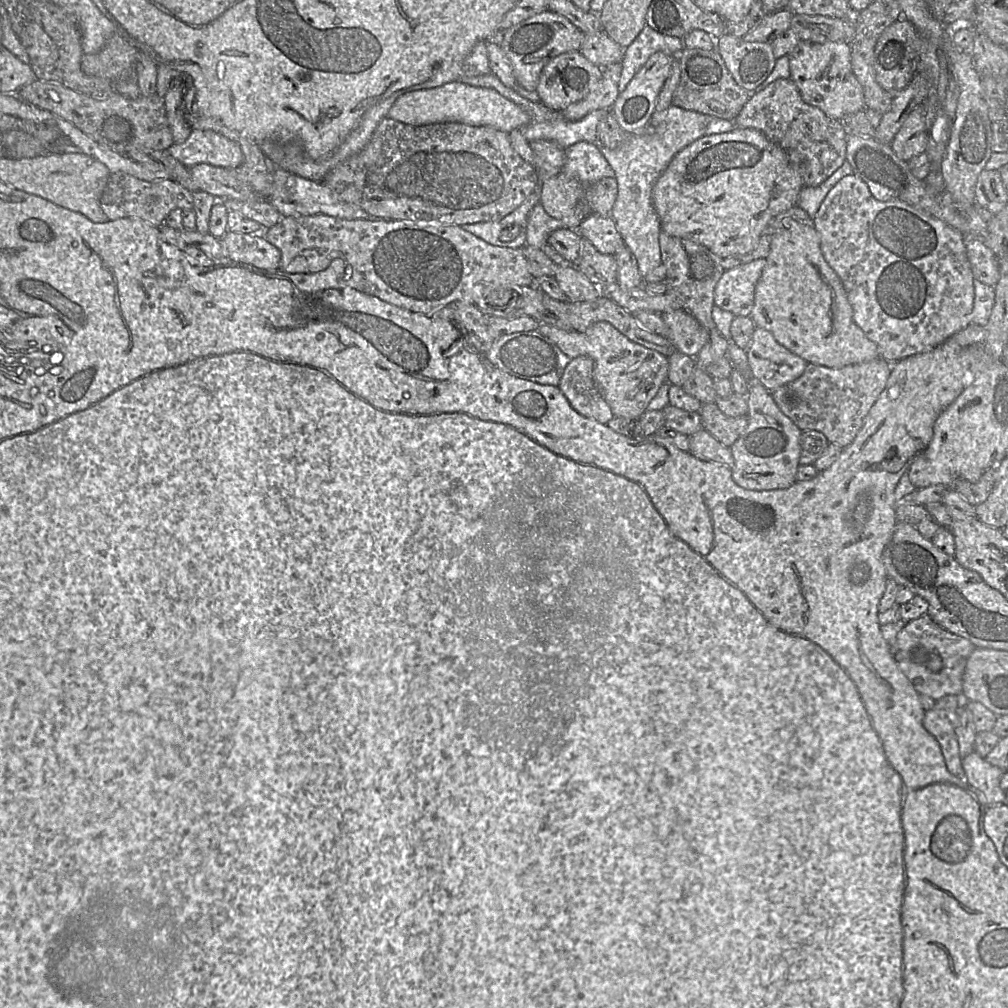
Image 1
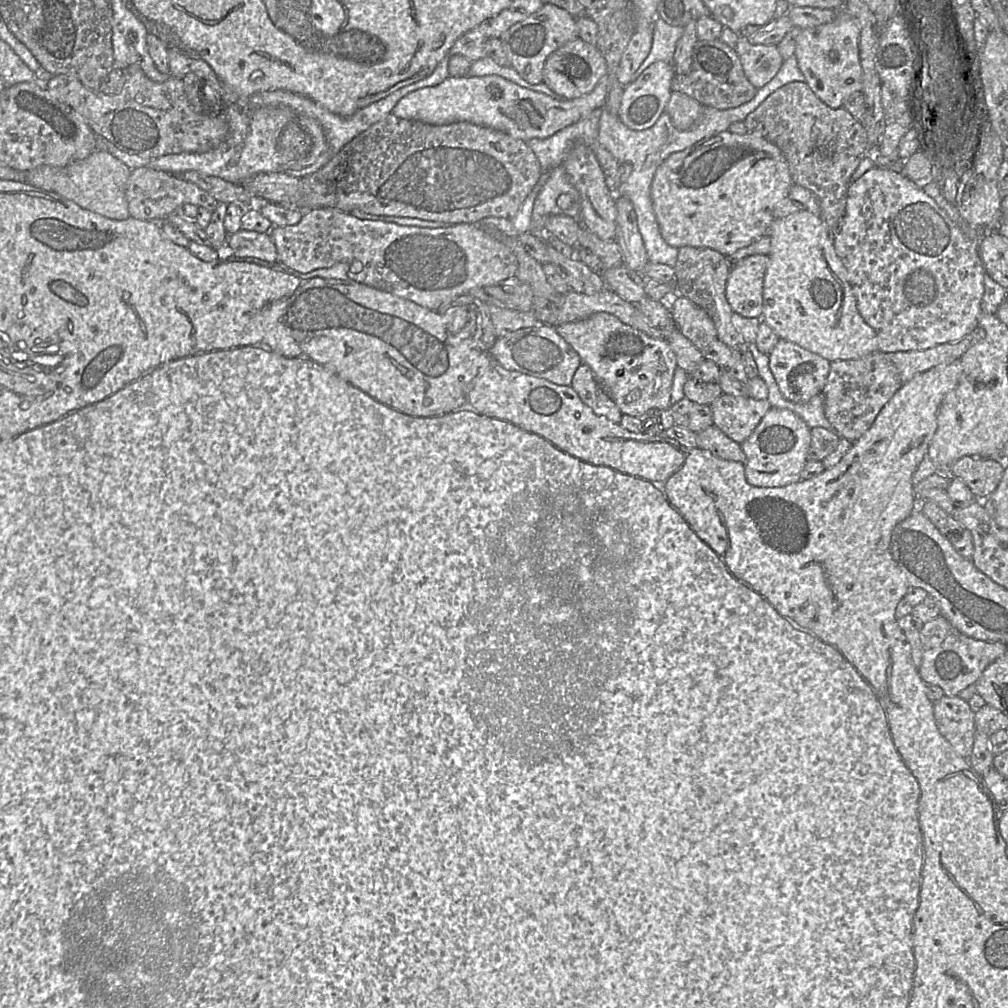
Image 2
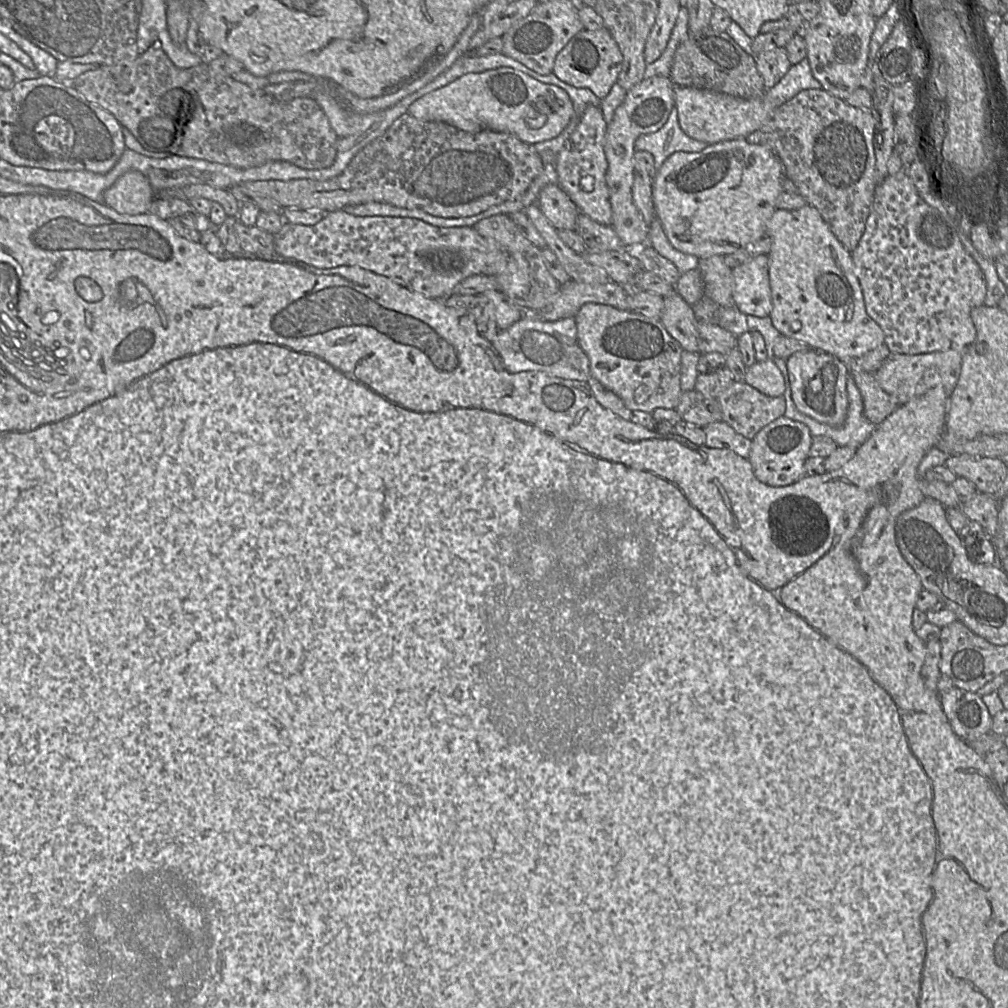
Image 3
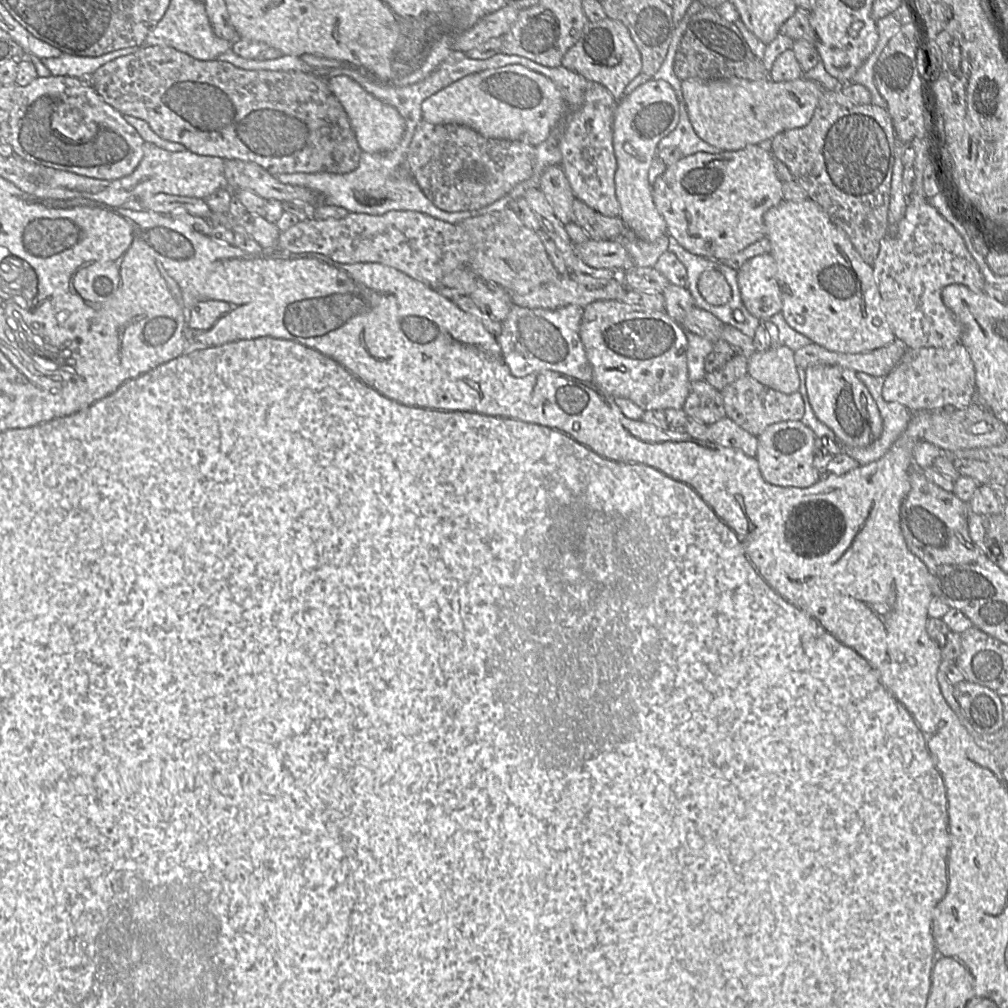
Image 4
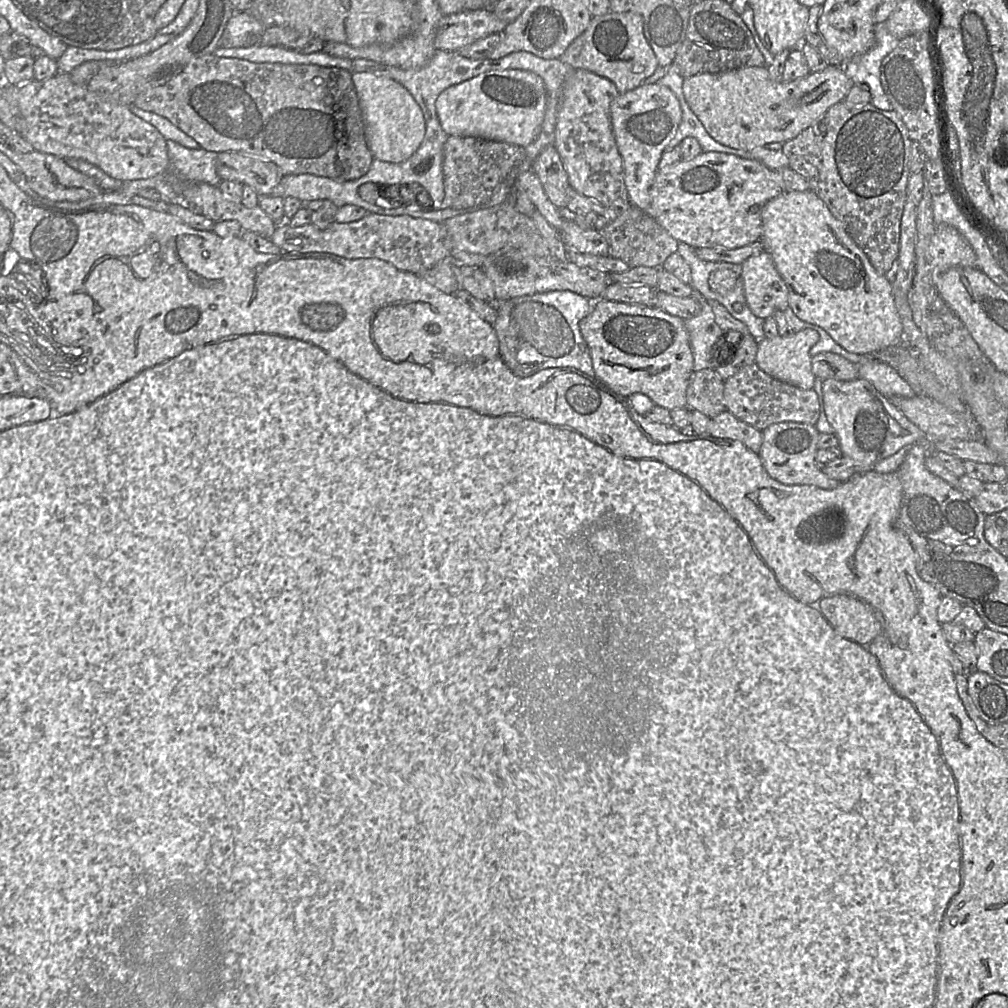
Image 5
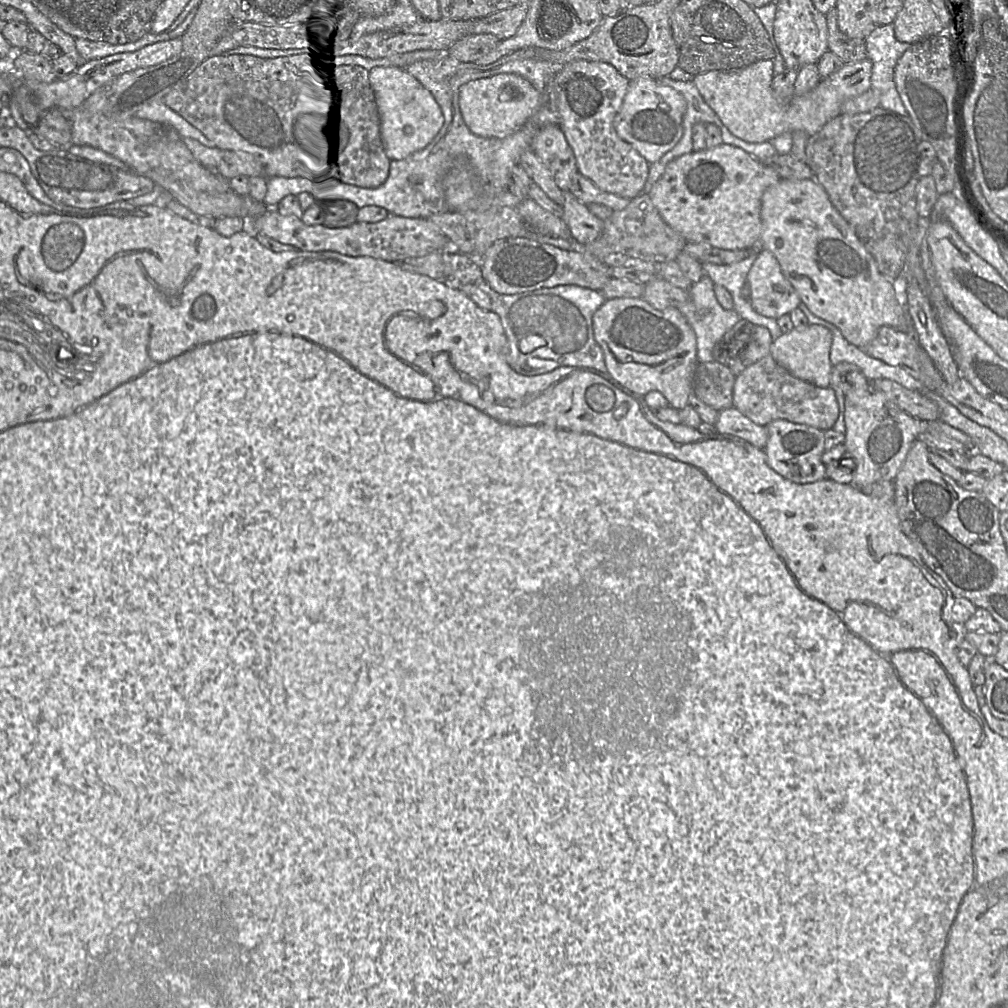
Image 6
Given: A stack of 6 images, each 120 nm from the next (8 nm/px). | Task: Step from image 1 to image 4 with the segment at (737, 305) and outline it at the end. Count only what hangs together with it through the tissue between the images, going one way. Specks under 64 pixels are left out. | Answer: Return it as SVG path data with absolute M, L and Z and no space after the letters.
M770 253L757 255L737 270L741 299L748 312L760 321L781 313L782 297L775 261Z

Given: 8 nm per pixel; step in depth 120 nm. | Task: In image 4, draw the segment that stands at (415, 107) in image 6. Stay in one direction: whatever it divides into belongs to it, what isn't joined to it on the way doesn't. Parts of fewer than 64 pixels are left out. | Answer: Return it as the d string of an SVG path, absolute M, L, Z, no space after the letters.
M340 75L330 78L328 86L346 111L362 151L384 153L397 147L405 131L405 120L395 107L382 102L347 76Z

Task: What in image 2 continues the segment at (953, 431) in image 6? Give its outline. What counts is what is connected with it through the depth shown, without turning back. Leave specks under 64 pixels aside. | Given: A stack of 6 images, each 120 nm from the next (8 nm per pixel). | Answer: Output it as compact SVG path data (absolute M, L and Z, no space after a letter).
M782 339L768 356L769 369L784 398L796 403L806 403L821 394L827 381L831 362L795 343Z

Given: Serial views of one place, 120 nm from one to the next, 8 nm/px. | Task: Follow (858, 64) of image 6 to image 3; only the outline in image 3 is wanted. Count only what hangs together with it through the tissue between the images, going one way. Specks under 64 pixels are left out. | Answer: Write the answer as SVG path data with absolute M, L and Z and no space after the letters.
M675 85L675 108L681 129L691 138L715 144L738 138L745 139L759 131L776 105L771 105L764 95L755 99L742 99L724 93Z

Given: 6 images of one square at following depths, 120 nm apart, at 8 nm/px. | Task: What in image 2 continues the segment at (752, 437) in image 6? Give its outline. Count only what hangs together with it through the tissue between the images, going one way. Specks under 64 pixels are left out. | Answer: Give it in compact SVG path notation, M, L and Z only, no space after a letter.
M715 425L697 433L698 448L706 450L716 457L735 462L745 462L745 453L741 444L735 442Z

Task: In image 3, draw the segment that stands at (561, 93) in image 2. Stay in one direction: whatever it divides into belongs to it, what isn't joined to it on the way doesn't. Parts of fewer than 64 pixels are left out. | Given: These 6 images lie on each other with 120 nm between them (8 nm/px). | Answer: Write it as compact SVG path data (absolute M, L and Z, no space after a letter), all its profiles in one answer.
M606 28L595 31L582 29L557 55L552 73L575 88L591 90L597 98L602 100L617 83L622 62L622 53Z

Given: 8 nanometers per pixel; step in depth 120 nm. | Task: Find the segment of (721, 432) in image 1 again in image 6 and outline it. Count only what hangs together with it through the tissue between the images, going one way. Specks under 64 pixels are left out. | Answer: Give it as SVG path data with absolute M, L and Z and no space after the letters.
M770 354L746 367L736 377L733 407L760 426L767 426L772 421L782 419L809 425L822 431L832 428L840 415L833 388L818 387L793 376L777 364Z

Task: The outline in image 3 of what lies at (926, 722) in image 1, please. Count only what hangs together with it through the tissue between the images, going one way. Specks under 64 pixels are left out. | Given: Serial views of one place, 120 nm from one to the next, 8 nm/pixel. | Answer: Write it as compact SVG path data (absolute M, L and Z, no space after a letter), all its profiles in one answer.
M953 687L938 695L953 731L962 740L970 741L992 733L992 715L976 692Z

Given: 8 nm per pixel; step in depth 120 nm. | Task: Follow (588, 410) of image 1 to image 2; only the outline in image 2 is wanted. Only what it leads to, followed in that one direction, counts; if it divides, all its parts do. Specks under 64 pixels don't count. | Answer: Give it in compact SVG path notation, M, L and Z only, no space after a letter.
M582 363L577 368L570 386L596 415L604 416L613 423L619 424L623 413L597 383L587 364Z

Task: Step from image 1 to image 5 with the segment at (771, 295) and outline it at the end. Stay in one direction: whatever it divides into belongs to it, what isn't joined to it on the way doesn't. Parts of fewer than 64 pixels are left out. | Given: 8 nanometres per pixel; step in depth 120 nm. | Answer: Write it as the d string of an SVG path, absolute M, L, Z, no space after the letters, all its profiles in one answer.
M783 192L764 205L761 218L760 242L787 286L788 307L797 318L820 327L842 348L854 354L873 355L904 342L903 324L893 295L892 274L883 275L871 265L843 224L814 192Z

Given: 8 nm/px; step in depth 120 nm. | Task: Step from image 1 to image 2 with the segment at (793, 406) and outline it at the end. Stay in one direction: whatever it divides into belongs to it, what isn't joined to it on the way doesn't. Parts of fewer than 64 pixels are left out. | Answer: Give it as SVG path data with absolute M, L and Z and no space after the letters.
M877 351L868 356L831 362L826 384L821 392L824 414L831 430L840 438L855 442L873 424L883 406L902 386L888 353Z

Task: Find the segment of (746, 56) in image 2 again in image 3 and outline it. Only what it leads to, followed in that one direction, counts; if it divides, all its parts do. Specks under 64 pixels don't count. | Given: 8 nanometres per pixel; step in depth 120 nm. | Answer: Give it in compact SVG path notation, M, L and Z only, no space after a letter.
M785 47L762 51L755 54L754 58L766 89L776 85L792 65L788 59Z

